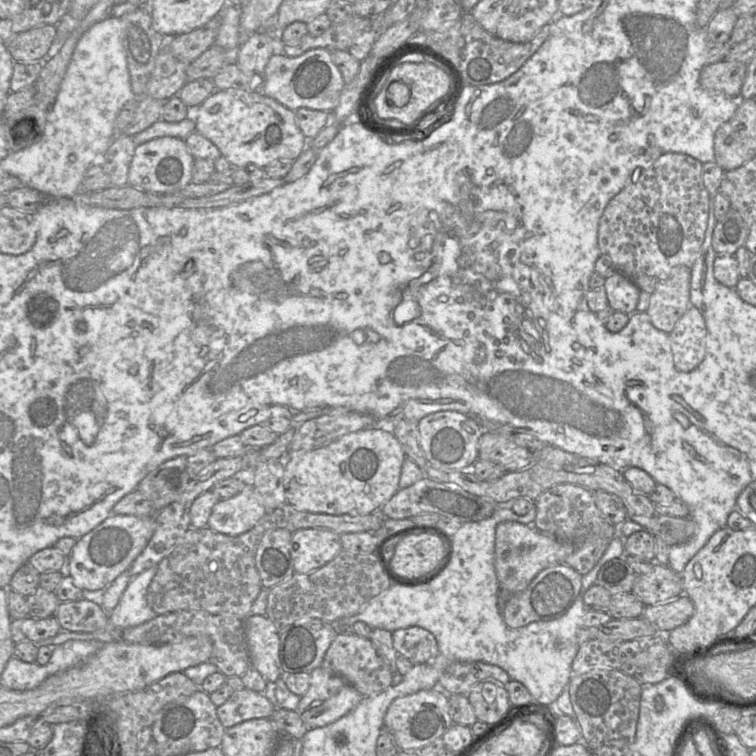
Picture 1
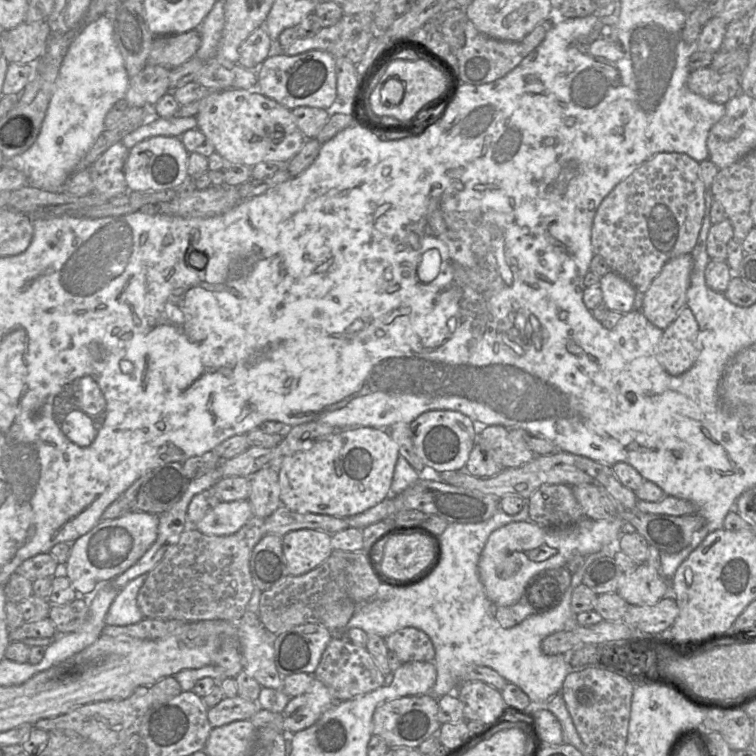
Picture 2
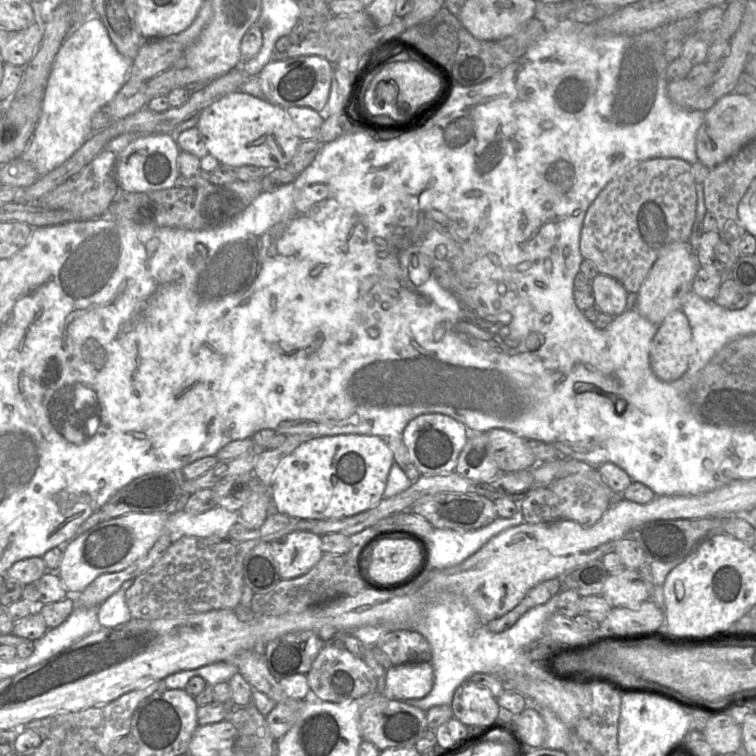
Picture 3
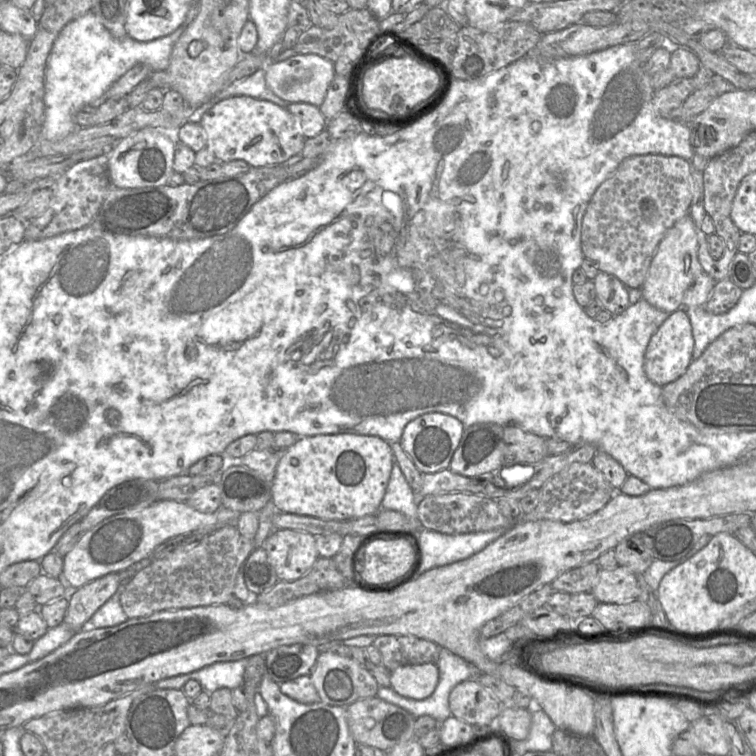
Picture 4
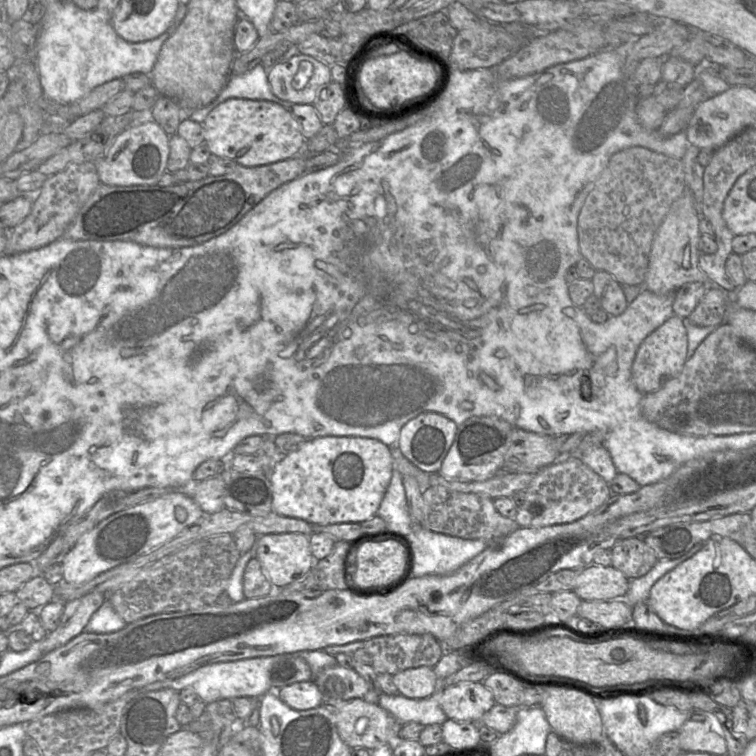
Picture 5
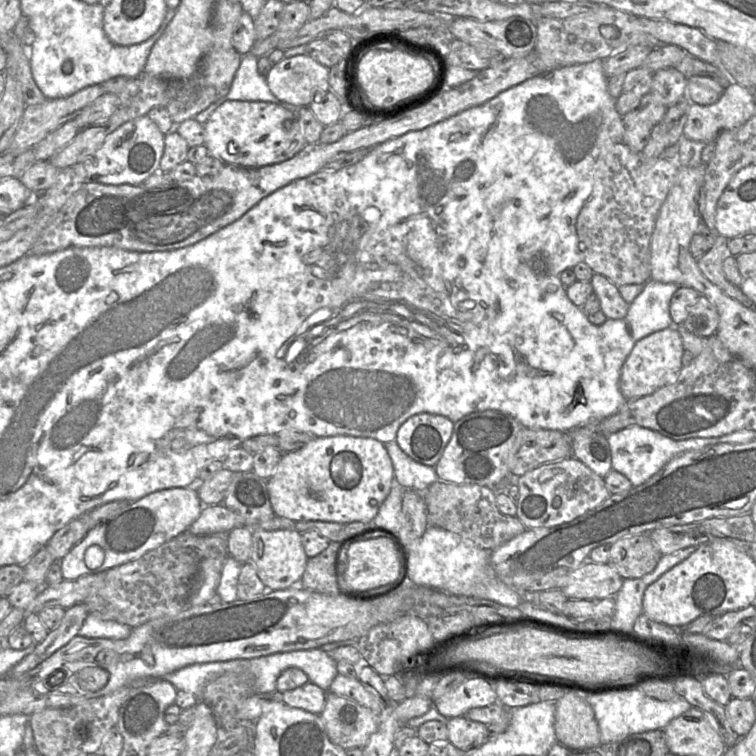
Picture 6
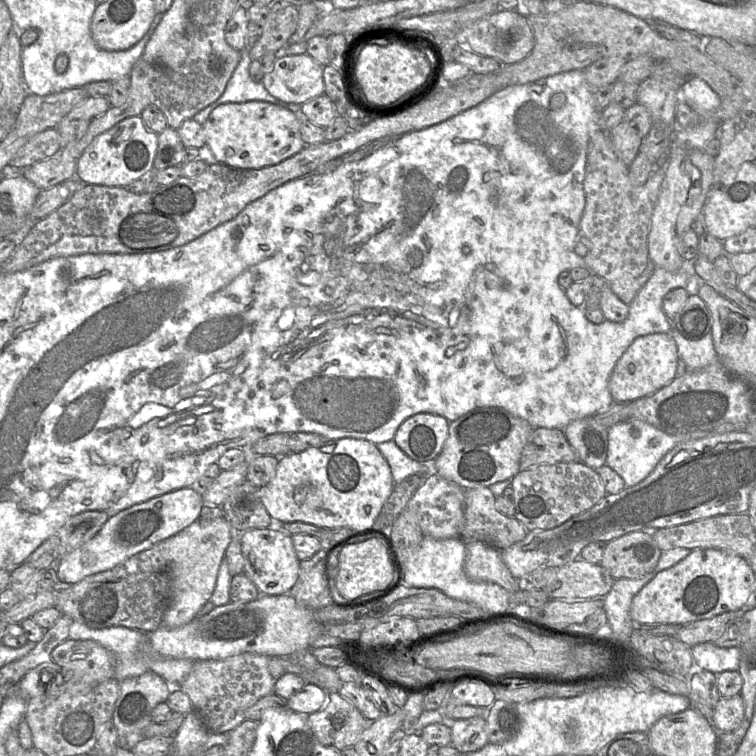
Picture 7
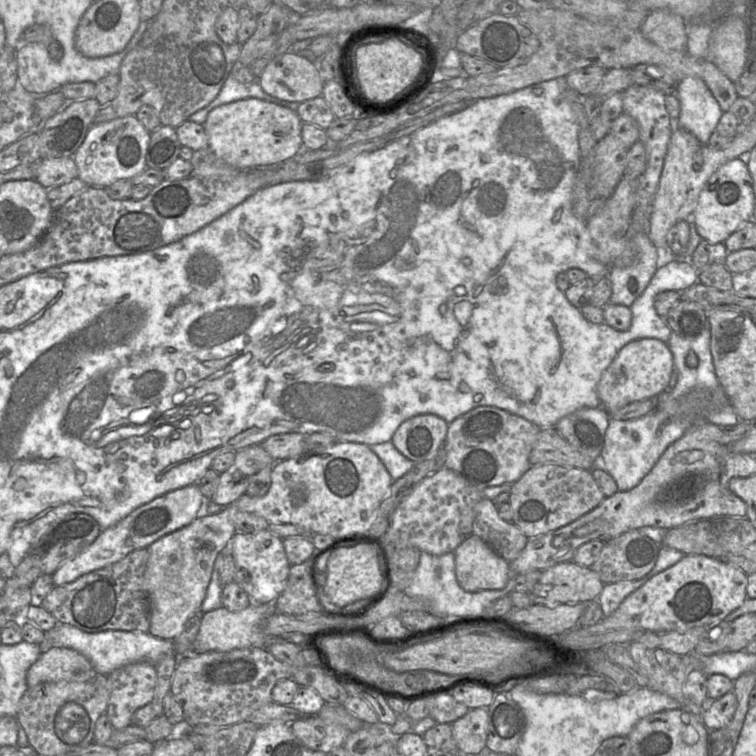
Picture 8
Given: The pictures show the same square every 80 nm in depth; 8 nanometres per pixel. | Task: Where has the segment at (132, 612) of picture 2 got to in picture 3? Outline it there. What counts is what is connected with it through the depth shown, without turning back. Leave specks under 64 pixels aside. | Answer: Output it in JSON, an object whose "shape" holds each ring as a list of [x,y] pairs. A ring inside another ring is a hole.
{"shape":[[[134,579],[125,581],[116,593],[98,606],[98,621],[102,628],[113,628],[132,619],[125,593],[133,582]]]}

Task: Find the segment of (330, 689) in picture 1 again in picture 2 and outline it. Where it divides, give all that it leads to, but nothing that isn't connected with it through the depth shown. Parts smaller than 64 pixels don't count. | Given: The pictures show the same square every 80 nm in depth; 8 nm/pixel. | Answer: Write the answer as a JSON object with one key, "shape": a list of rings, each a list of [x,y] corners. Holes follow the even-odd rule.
{"shape":[[[313,677],[308,690],[292,697],[281,712],[285,730],[289,734],[295,734],[312,726],[336,702],[330,689]]]}

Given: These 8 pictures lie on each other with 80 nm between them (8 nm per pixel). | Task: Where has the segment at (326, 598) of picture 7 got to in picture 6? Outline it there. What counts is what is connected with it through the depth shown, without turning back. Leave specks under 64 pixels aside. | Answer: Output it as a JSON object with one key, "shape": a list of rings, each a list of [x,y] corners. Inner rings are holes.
{"shape":[[[330,542],[329,546],[315,557],[308,558],[300,587],[329,596],[340,594],[335,556],[339,549],[338,542]]]}

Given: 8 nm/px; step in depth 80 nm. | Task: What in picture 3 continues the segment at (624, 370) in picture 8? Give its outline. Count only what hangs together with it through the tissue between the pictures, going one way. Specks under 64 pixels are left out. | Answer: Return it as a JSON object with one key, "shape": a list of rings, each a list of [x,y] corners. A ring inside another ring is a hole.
{"shape":[[[682,310],[674,311],[658,326],[651,342],[651,369],[659,380],[675,381],[687,371],[692,353],[689,321]]]}

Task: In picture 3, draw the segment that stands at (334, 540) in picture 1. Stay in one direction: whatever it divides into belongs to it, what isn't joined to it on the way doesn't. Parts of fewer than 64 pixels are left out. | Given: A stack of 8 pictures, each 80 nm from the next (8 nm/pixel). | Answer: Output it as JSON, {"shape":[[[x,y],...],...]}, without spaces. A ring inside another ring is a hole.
{"shape":[[[293,531],[270,542],[281,579],[310,571],[322,558],[322,536],[311,531]]]}

